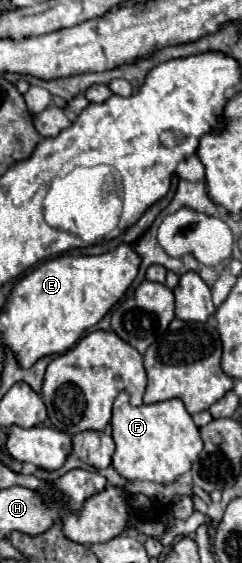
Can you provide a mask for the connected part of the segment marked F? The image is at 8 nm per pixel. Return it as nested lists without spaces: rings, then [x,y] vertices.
[[[120,392],[114,402],[112,414],[112,438],[116,442],[116,452],[112,456],[114,470],[134,482],[150,480],[156,484],[172,484],[178,476],[190,470],[192,462],[202,452],[202,438],[192,422],[192,416],[184,408],[182,400],[172,398],[156,404],[130,406],[128,394]]]

